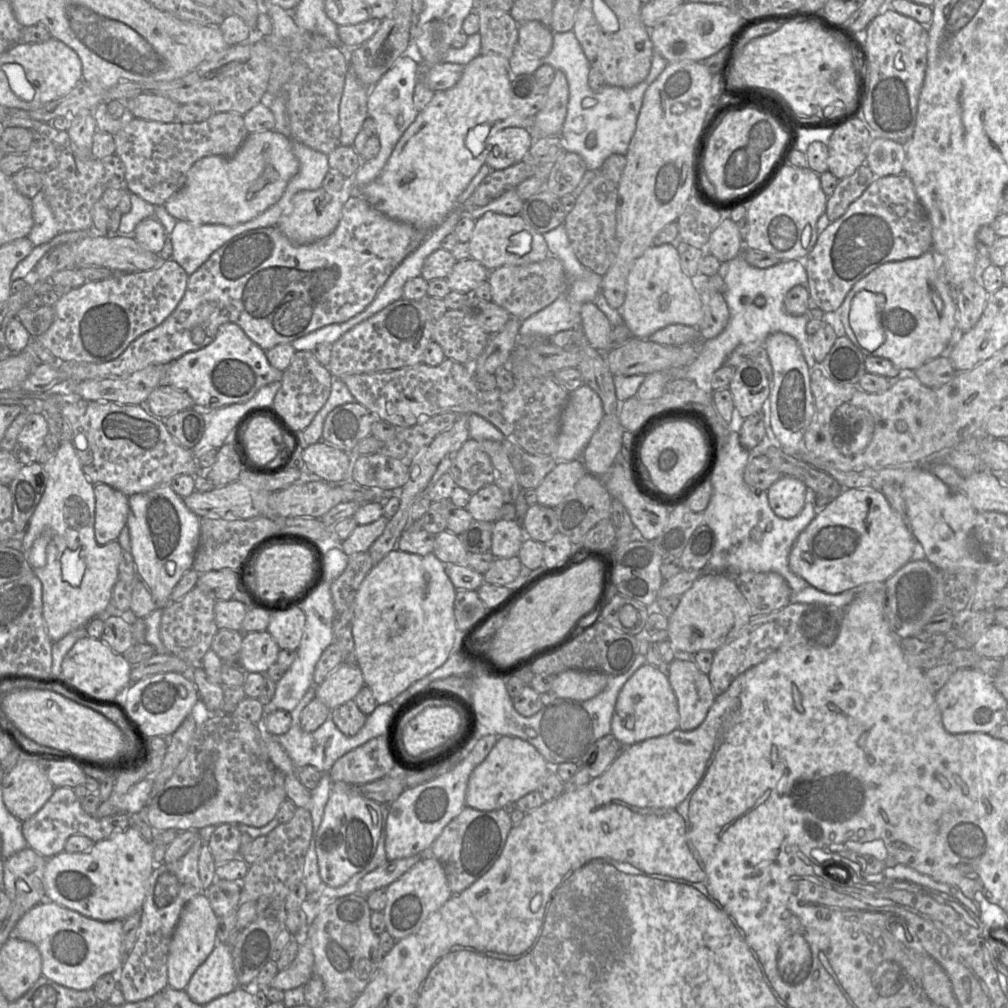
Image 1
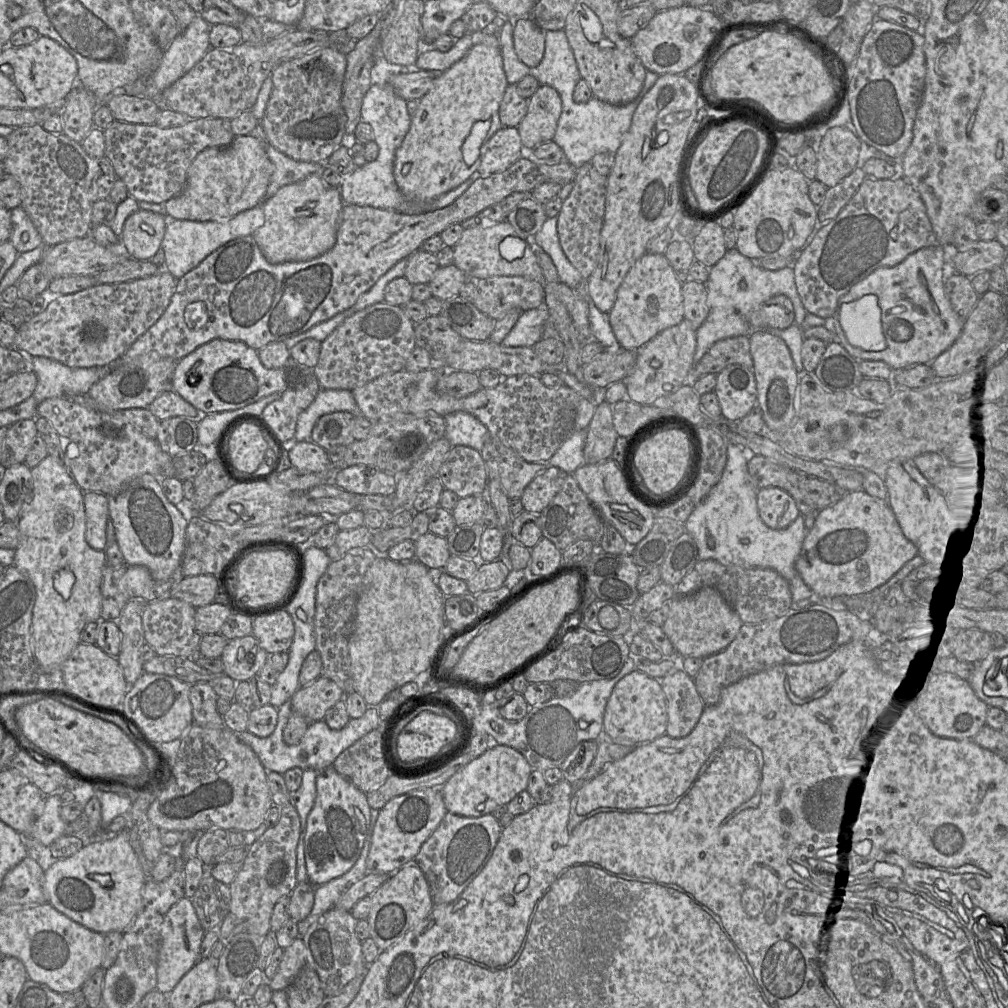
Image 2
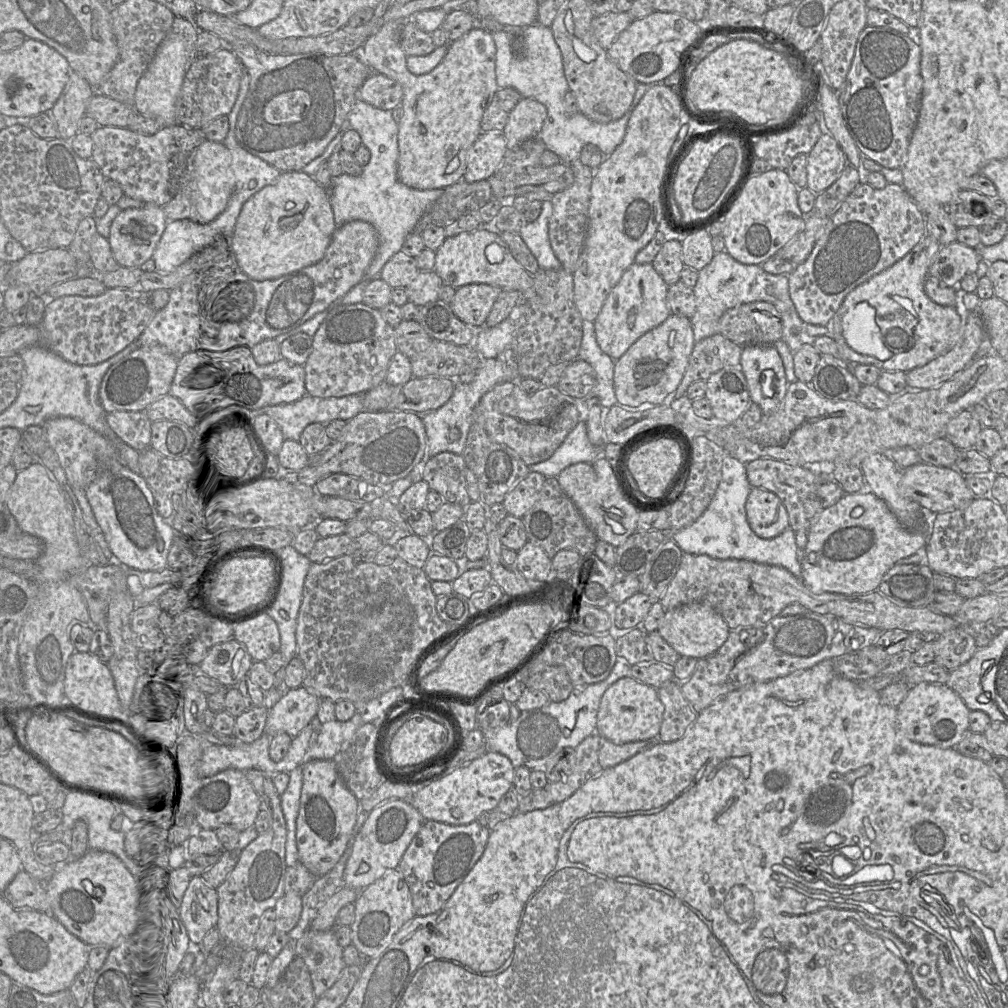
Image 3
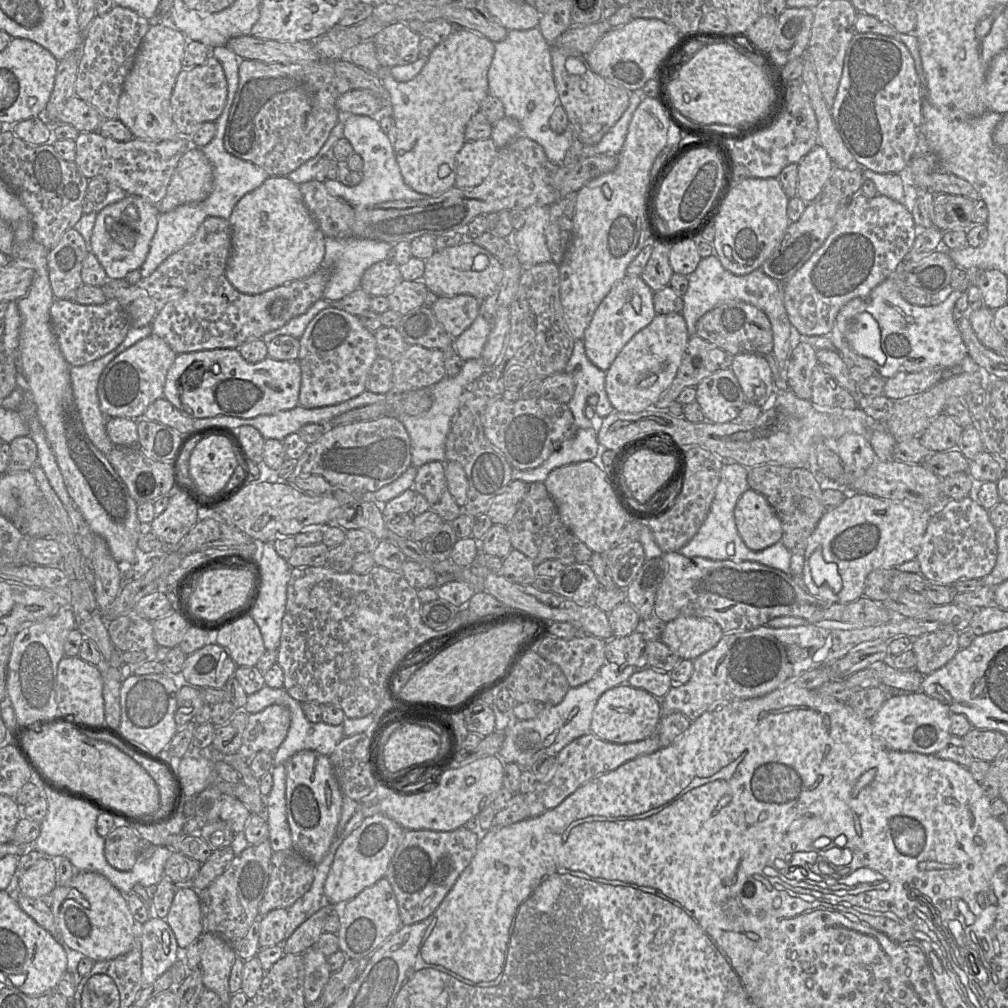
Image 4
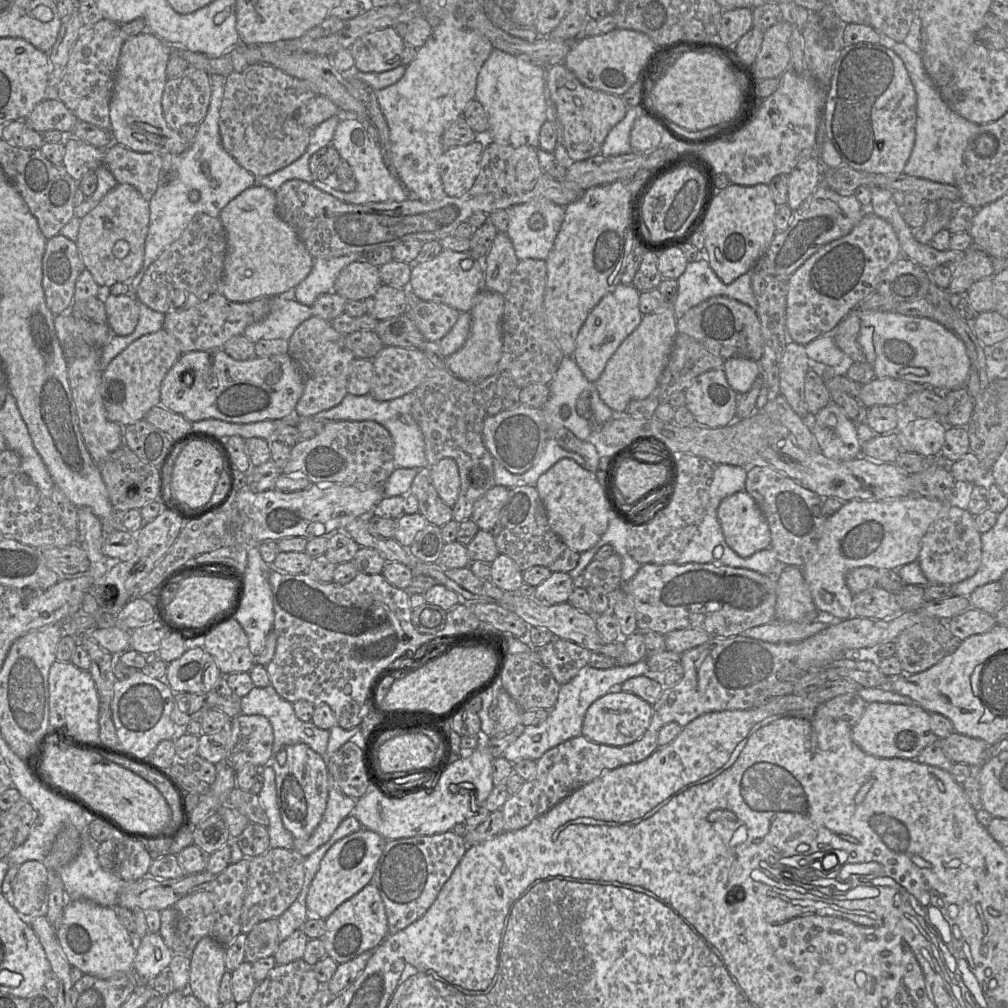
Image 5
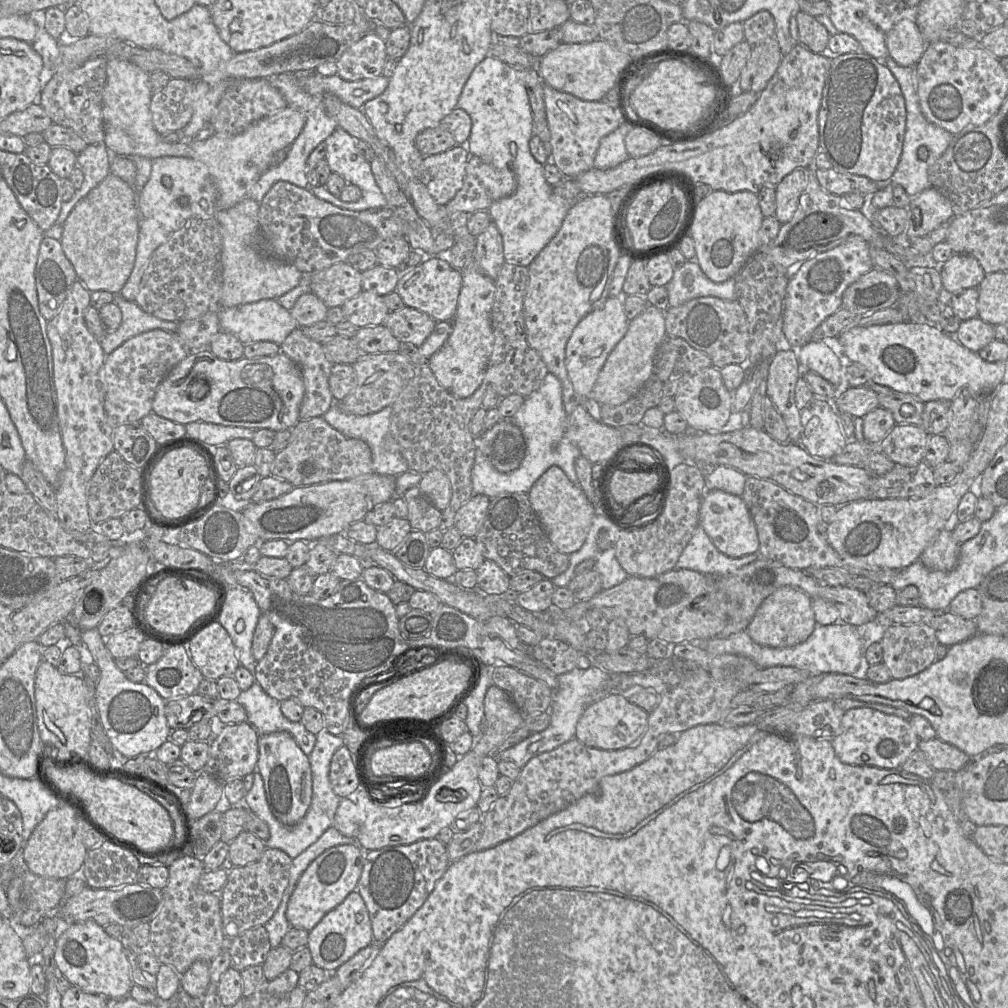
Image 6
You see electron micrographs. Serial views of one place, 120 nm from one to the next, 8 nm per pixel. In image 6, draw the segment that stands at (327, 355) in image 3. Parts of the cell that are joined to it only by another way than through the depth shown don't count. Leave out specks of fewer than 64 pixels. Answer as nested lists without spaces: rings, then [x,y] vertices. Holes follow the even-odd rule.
[[[297,327],[282,343],[280,353],[285,354],[293,360],[302,373],[305,384],[305,395],[300,406],[300,420],[323,417],[335,403],[329,388],[329,376],[335,364],[326,356],[322,343],[313,341],[304,334],[302,328]]]

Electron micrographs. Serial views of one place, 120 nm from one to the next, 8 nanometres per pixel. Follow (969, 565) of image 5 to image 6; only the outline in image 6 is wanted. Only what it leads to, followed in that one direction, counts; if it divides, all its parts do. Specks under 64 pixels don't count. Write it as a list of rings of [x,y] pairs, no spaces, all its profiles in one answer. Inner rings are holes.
[[[943,529],[920,555],[920,561],[930,570],[951,571],[958,563],[960,544],[955,541],[951,530]]]

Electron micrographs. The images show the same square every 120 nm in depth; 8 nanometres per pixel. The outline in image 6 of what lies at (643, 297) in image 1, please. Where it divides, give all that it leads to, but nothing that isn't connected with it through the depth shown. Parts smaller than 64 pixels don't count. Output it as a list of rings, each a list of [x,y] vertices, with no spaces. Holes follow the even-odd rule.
[[[623,296],[608,297],[602,305],[588,313],[574,328],[565,349],[568,377],[578,397],[590,394],[609,354],[625,335],[629,325],[624,312]]]

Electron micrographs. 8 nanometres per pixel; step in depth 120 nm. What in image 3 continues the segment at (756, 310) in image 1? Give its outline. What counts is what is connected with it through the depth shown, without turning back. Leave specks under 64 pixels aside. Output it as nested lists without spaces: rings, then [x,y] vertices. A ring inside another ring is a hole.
[[[726,251],[715,253],[709,264],[698,271],[698,278],[692,288],[696,298],[696,311],[690,318],[695,342],[718,333],[718,321],[725,311],[737,305],[765,301],[773,304],[782,322],[781,339],[774,346],[786,366],[787,380],[797,380],[794,373],[793,354],[802,345],[801,332],[804,322],[799,317],[789,294],[788,275],[770,274],[758,264],[743,264]]]

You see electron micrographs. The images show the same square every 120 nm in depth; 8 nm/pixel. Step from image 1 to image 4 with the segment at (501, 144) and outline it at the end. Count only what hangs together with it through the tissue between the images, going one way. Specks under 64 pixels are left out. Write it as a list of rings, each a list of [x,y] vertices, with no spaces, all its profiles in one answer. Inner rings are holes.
[[[490,137],[466,142],[456,155],[455,187],[480,185],[488,176],[498,149]]]

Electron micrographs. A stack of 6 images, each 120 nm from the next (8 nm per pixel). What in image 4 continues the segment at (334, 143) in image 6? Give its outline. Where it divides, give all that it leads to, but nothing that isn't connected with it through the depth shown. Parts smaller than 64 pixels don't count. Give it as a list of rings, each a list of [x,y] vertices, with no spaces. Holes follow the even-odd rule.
[[[344,115],[343,137],[351,143],[354,152],[357,153],[363,160],[362,180],[359,184],[351,187],[342,184],[338,180],[325,180],[323,184],[332,196],[338,197],[357,207],[374,207],[385,202],[399,200],[415,201],[424,199],[425,197],[430,197],[418,193],[406,185],[395,156],[392,141],[390,137],[381,129],[377,119],[365,115]]]

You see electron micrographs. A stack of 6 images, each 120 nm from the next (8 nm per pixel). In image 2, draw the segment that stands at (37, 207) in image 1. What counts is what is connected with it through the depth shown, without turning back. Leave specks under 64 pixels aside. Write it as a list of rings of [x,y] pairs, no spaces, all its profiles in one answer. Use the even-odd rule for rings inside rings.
[[[21,207],[11,210],[12,232],[9,241],[18,253],[27,252],[43,245],[43,240],[30,217]]]

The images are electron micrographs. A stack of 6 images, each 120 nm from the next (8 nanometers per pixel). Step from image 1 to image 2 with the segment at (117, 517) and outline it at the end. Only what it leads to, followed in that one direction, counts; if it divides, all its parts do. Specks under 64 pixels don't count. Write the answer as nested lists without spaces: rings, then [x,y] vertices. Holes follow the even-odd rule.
[[[84,492],[86,515],[85,540],[95,550],[106,547],[106,527],[110,520],[108,496],[99,492]]]

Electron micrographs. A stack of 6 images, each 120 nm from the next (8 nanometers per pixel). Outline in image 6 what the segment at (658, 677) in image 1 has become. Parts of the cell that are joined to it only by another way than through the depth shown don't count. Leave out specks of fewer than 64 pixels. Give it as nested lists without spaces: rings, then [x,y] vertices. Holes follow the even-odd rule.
[[[610,693],[589,704],[578,720],[575,738],[583,744],[605,750],[634,745],[644,734],[649,713],[629,702],[621,693]]]

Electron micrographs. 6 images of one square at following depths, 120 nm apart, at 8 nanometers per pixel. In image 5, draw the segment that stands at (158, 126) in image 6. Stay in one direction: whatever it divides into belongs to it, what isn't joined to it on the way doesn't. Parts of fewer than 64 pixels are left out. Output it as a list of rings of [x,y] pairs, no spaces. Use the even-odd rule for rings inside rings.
[[[188,68],[180,77],[165,84],[161,105],[166,123],[173,129],[199,124],[207,114],[211,99],[210,76],[203,70]]]

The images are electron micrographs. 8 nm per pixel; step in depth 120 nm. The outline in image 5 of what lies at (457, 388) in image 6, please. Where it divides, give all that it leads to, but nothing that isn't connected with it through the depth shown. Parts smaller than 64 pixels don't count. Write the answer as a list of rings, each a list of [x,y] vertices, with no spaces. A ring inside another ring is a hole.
[[[482,289],[475,297],[473,306],[469,311],[471,327],[464,345],[455,353],[446,358],[446,369],[458,378],[479,382],[496,372],[498,362],[502,356],[502,317],[504,312],[503,295]]]

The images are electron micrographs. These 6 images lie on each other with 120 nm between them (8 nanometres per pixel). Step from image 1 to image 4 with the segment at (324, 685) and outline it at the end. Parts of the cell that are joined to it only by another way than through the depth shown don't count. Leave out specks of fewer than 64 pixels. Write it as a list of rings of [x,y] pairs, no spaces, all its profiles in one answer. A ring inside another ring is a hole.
[[[270,705],[250,714],[237,753],[244,760],[250,760],[259,751],[275,753],[286,738],[290,723],[290,712],[282,705]]]

